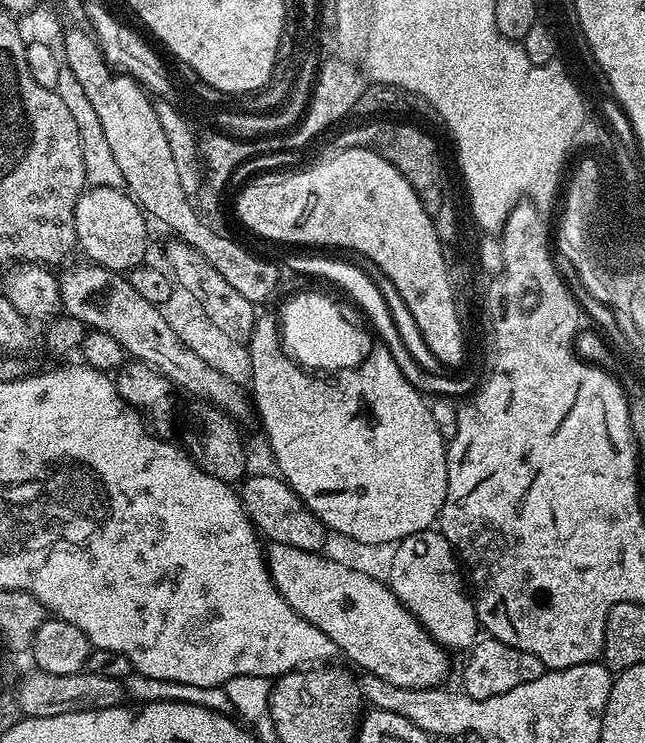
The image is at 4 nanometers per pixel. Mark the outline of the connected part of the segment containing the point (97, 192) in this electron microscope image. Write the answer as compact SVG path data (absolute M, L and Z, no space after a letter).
M89 187L78 198L74 210L76 223L76 243L79 251L85 252L87 259L101 264L117 274L127 273L145 259L144 239L150 236L145 213L127 191L119 188Z

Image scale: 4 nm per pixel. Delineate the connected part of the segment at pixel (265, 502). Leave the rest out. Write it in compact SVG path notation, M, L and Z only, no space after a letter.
M279 475L252 476L239 485L240 505L252 521L253 528L265 541L294 546L298 550L320 552L323 549L326 529L320 519L304 505L302 498Z

